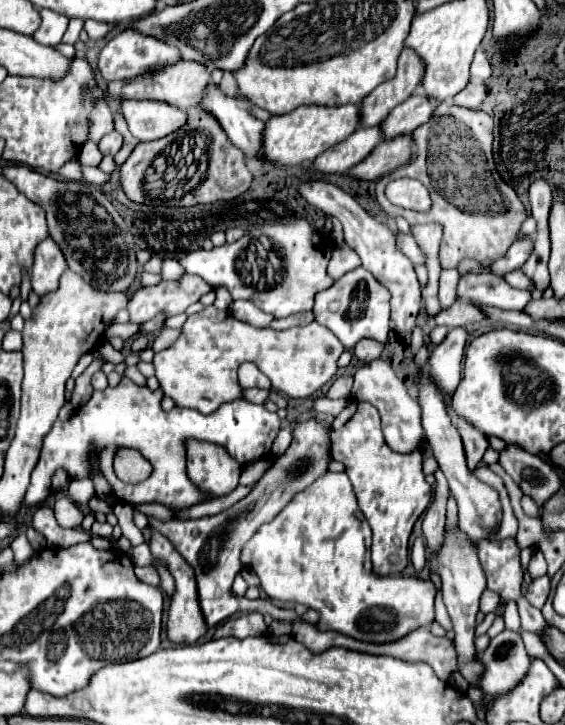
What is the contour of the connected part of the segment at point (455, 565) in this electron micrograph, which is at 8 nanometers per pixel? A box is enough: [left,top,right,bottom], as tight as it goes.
[429,526,487,686]

